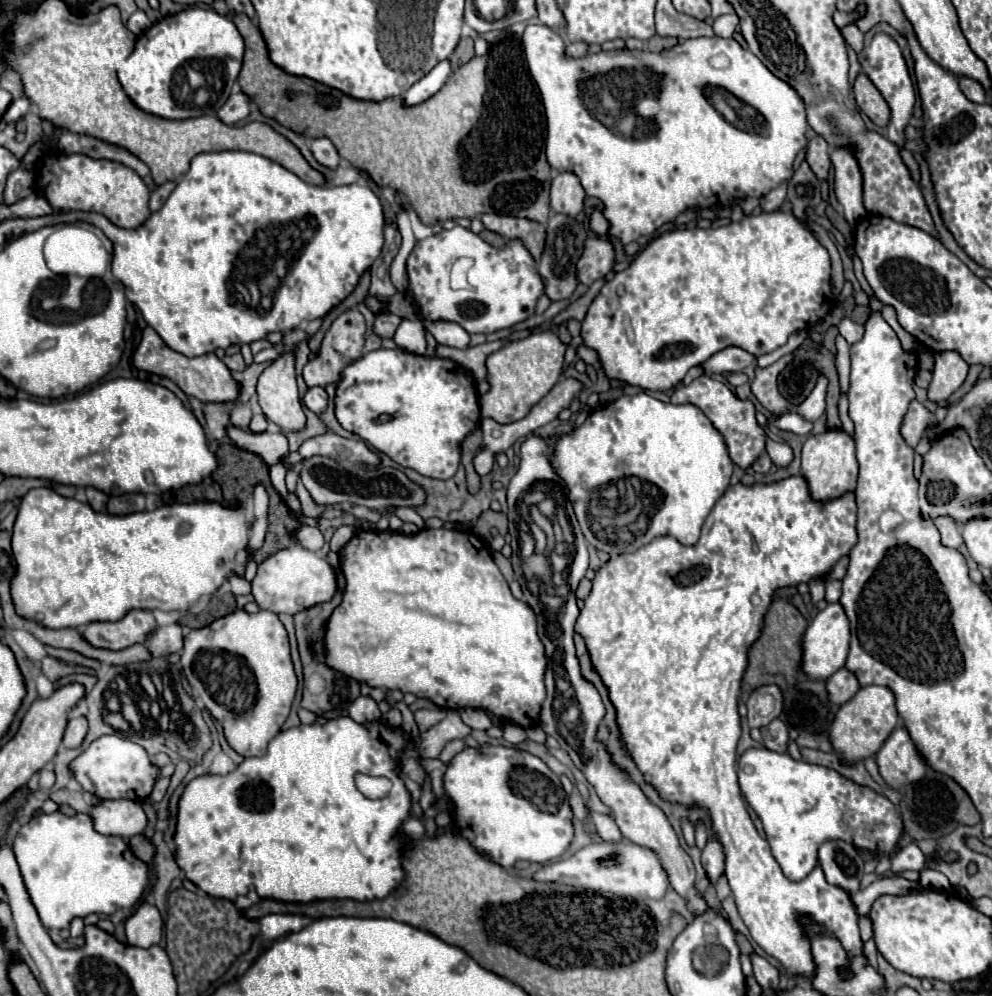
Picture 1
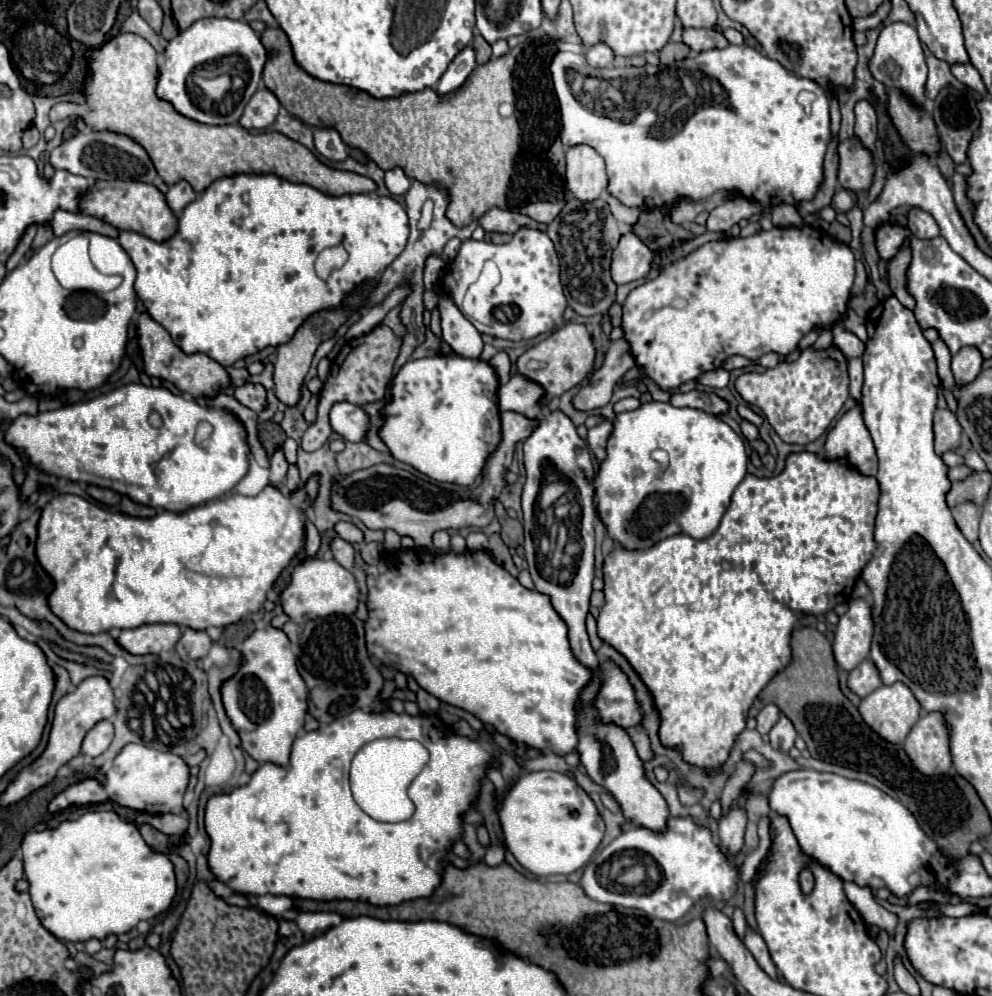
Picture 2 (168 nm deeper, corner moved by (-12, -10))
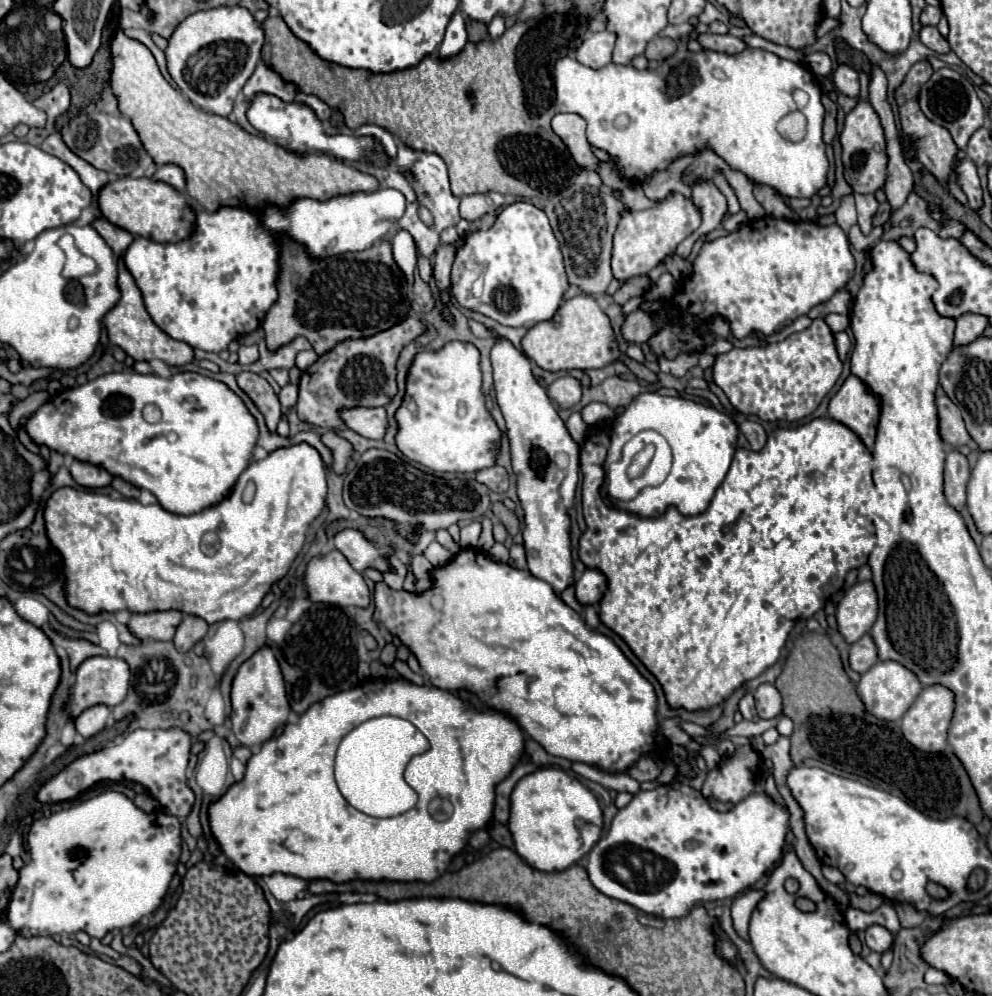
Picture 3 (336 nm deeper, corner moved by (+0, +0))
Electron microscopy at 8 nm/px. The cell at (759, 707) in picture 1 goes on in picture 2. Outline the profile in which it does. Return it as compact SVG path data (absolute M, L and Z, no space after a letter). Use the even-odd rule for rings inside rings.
M767 704L759 714L757 714L757 732L759 734L767 734L773 724L777 722L779 718L779 708L775 704Z

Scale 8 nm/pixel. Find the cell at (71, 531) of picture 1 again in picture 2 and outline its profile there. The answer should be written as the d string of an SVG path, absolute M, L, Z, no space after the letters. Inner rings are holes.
M313 474L305 484L299 484L299 488L295 492L289 492L289 494L283 494L277 486L269 484L257 496L233 494L227 500L217 500L217 502L211 502L211 504L203 504L203 506L191 508L183 514L161 512L161 514L155 514L151 518L137 518L137 516L129 516L129 514L123 514L123 512L111 512L111 510L107 510L107 508L103 508L95 502L89 502L81 496L75 496L75 494L57 494L41 512L39 536L37 536L37 558L39 558L41 566L45 566L45 570L49 574L53 574L53 580L55 580L55 590L53 590L53 598L49 598L49 606L53 606L53 612L69 628L81 630L81 632L87 632L87 634L99 634L99 632L107 632L111 628L121 628L121 630L137 628L137 626L153 624L153 622L171 622L171 624L187 626L187 628L193 628L193 630L205 630L207 626L225 628L229 624L235 624L243 616L261 610L261 604L267 598L267 592L273 588L273 584L279 578L279 574L283 572L283 568L289 566L289 562L295 558L295 554L301 552L301 548L305 544L303 516L315 504L317 492L319 492L319 476Z

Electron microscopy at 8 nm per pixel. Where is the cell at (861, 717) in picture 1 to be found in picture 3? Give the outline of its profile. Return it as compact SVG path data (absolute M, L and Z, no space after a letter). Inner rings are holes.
M877 662L869 672L865 672L857 684L857 694L865 704L865 710L873 716L877 716L879 720L885 722L897 722L901 720L901 716L909 710L909 706L913 704L913 700L919 696L921 692L921 684L915 678L913 672L909 672L905 666L897 664L897 662Z

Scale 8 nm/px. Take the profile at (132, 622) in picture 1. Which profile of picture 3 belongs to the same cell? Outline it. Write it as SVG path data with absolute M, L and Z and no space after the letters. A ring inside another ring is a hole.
M177 610L131 614L127 628L139 640L171 640L181 620L183 614Z

